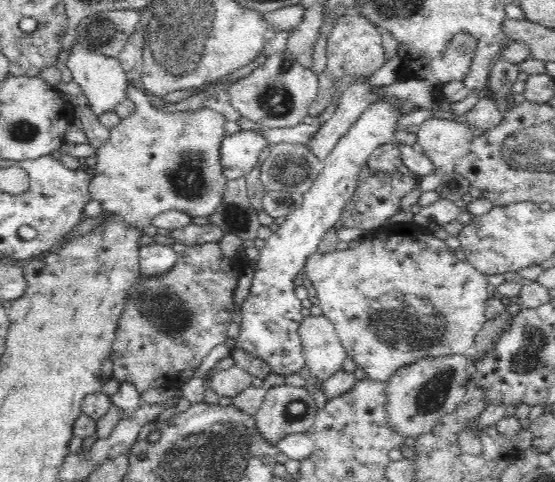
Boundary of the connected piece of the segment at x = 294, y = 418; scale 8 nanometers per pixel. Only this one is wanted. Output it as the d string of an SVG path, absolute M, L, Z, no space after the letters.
M288 384L276 385L266 391L261 410L255 415L258 433L268 445L277 448L284 438L294 434L308 433L315 424L317 407L312 397L312 389L292 387Z

